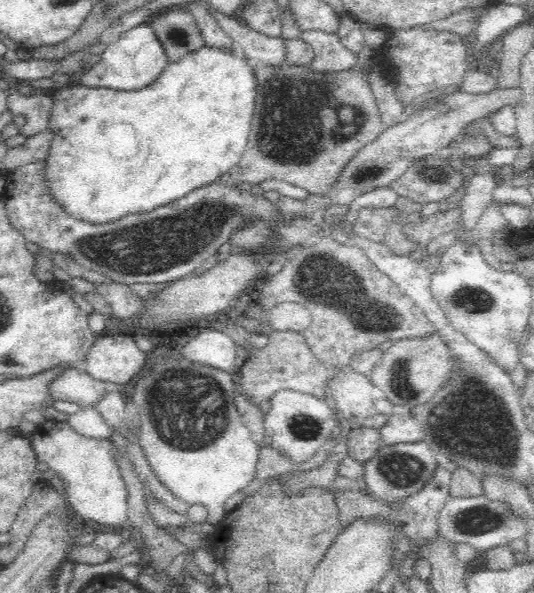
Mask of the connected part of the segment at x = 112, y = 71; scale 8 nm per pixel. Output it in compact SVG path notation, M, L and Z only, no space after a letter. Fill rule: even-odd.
M151 24L135 26L133 30L123 32L115 42L107 44L99 56L101 60L95 66L85 66L85 70L75 76L77 78L75 86L91 90L117 90L117 92L147 90L147 86L159 80L159 76L163 76L163 70L169 66L167 50L163 48L157 30Z

